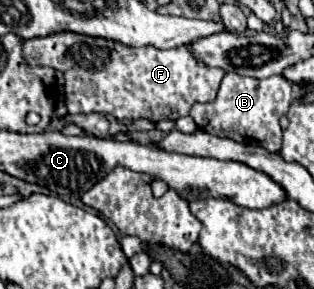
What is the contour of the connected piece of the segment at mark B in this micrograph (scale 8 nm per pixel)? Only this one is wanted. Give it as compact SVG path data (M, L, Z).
M226 73L218 95L210 103L194 103L190 117L196 125L208 133L218 137L230 137L238 143L254 143L262 145L264 149L276 153L282 145L282 129L278 125L280 115L288 113L292 103L292 85L282 77L274 75L268 79L254 79L242 77L238 73Z

